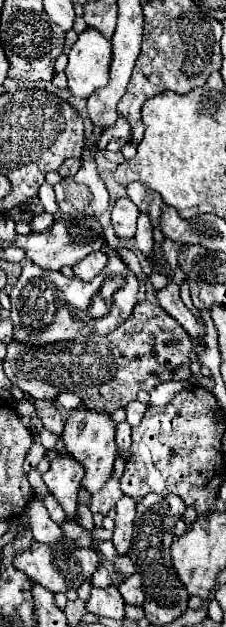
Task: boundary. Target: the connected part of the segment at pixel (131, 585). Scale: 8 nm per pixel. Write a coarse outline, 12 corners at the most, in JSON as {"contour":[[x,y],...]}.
{"contour":[[133,574],[119,586],[127,604],[145,600],[141,576]]}

